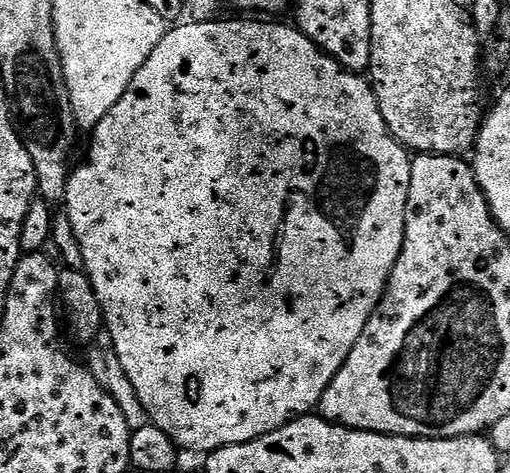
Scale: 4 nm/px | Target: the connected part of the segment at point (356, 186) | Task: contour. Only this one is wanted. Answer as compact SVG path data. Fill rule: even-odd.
M216 17L216 18L214 18L214 19L209 19L209 20L207 20L207 22L206 22L206 23L196 23L196 22L194 22L194 21L186 21L186 22L187 22L187 23L183 23L183 24L181 24L181 25L180 25L180 27L175 27L175 26L172 26L172 27L171 27L171 28L170 28L170 30L168 30L168 32L167 32L167 34L166 34L166 35L164 35L164 37L163 37L163 40L162 40L162 41L160 41L160 43L159 43L159 44L158 44L158 45L157 45L157 49L153 49L153 53L152 53L152 54L151 54L151 56L150 56L150 57L149 57L149 61L145 61L145 65L141 65L141 69L137 69L137 73L136 73L136 74L135 74L135 76L134 76L134 77L133 77L133 81L132 81L132 82L131 82L131 84L130 84L130 85L129 85L129 89L125 89L125 93L124 93L124 94L123 94L123 96L122 96L122 97L121 97L121 101L117 101L117 105L113 105L113 109L109 109L109 113L108 113L108 114L107 114L107 115L106 115L106 117L104 117L104 119L103 119L103 120L102 120L102 121L101 121L101 122L99 122L99 124L98 124L98 125L97 125L97 126L95 126L95 127L94 127L94 129L93 129L93 134L92 134L92 135L95 135L95 136L93 136L93 137L92 137L92 139L91 139L91 152L89 152L89 153L88 153L88 155L87 155L87 163L83 163L83 164L81 164L81 165L80 165L80 167L79 167L79 168L77 168L77 169L76 169L76 171L75 171L75 168L74 168L74 170L72 170L72 171L71 171L71 172L70 172L70 174L68 174L68 176L67 176L67 178L66 178L66 180L65 180L65 192L66 192L66 200L65 200L65 207L67 207L67 208L65 208L65 214L66 214L66 215L67 215L67 217L68 217L68 219L69 219L69 221L71 221L71 222L72 222L72 227L73 227L73 233L75 233L75 234L76 234L76 239L77 239L77 241L78 241L78 242L79 242L79 243L80 243L80 249L81 249L81 254L82 254L82 256L83 256L83 257L84 257L84 265L83 265L83 268L82 268L82 270L84 270L84 271L86 271L86 272L87 272L87 275L88 275L88 277L89 277L89 278L91 278L91 284L92 284L92 285L93 285L93 289L94 289L94 290L95 290L95 292L96 292L96 293L97 293L97 301L98 301L98 302L99 302L99 304L100 304L100 305L101 305L101 309L102 309L102 310L103 310L103 322L104 322L104 324L105 324L105 331L106 331L106 334L108 334L108 333L109 333L109 334L111 334L111 343L112 343L112 345L113 345L113 346L115 346L115 355L116 355L116 357L117 357L117 358L119 358L119 367L120 367L120 369L121 369L121 370L123 370L123 375L124 375L124 377L125 377L125 378L127 378L127 383L128 383L128 385L129 385L129 386L131 386L131 387L132 387L132 389L133 389L133 390L135 390L135 395L136 395L136 397L137 397L137 398L139 398L139 403L140 403L140 405L141 405L141 406L143 406L143 407L144 407L144 409L145 409L145 410L147 410L147 416L146 416L146 418L147 418L147 419L148 419L148 420L150 420L150 422L152 422L152 423L154 423L154 424L155 424L155 426L156 426L156 427L160 427L160 428L161 428L161 429L165 429L165 433L169 433L169 437L170 437L170 438L171 438L171 440L173 440L173 442L175 442L175 446L176 446L176 447L178 447L178 448L180 448L180 449L182 449L182 450L183 450L183 451L184 451L184 452L187 452L187 451L203 451L203 452L202 452L202 453L210 453L210 452L212 452L212 451L216 451L216 450L217 450L217 449L221 449L221 448L222 448L222 447L228 447L228 446L229 446L229 445L241 445L241 444L242 444L242 443L248 443L248 442L249 442L249 441L253 441L253 440L254 440L254 439L260 439L260 438L261 438L261 436L263 436L263 435L268 435L268 434L269 434L269 433L273 433L273 432L274 432L274 431L276 431L276 430L277 430L277 428L279 428L279 427L283 427L283 426L284 426L284 425L285 425L285 424L286 424L286 423L288 423L288 421L290 421L290 420L291 420L291 419L293 419L293 418L296 418L296 417L298 417L298 416L301 416L301 415L305 415L305 414L308 414L308 413L311 413L311 412L314 412L314 411L315 411L315 410L316 410L316 408L318 408L318 405L319 405L319 402L320 402L320 401L321 401L321 397L322 397L322 396L323 396L323 394L324 394L324 393L325 393L325 389L326 389L326 388L327 388L327 386L328 386L328 385L329 385L329 381L333 381L333 377L337 377L337 373L338 373L338 372L339 372L339 370L340 370L340 369L341 369L341 365L345 365L345 357L349 357L349 353L353 353L353 345L357 345L357 341L358 341L358 340L359 340L359 339L360 339L360 338L361 338L361 336L363 336L363 330L364 330L364 329L365 329L365 325L366 325L366 324L367 324L367 322L368 322L368 321L369 321L369 317L370 317L370 316L371 316L371 315L372 315L372 314L373 314L373 312L374 312L374 311L375 311L375 307L376 307L376 305L378 305L378 304L379 304L379 299L380 299L380 297L382 297L382 296L383 296L383 290L384 290L384 289L386 289L386 288L387 288L387 278L389 278L389 276L391 276L391 270L392 270L392 269L393 269L393 265L397 265L397 257L398 257L398 256L399 256L399 254L400 254L400 253L401 253L401 249L402 249L402 248L403 248L403 242L404 242L404 241L405 241L405 209L406 209L406 208L407 208L407 202L408 202L408 201L409 201L409 177L410 177L410 176L411 176L411 160L412 160L412 156L411 156L411 155L410 155L410 154L409 154L409 152L408 152L408 150L407 150L407 148L406 148L406 147L404 147L404 146L403 146L403 144L402 144L402 143L399 143L399 142L398 142L398 141L396 141L396 139L395 139L395 138L393 138L393 137L392 137L392 135L391 135L391 131L390 131L390 130L389 130L389 128L387 128L387 122L386 122L386 121L385 121L385 117L381 117L381 109L380 109L380 108L379 108L379 102L378 102L378 101L377 101L377 97L376 97L376 96L375 96L375 91L374 91L374 90L373 90L373 88L371 88L371 85L370 85L370 82L368 82L368 80L367 80L367 79L366 79L366 78L364 78L364 76L363 76L363 75L362 75L362 74L359 74L359 73L356 73L356 72L354 72L354 71L349 71L349 70L347 70L347 68L345 68L345 67L342 67L342 65L341 65L341 64L339 64L339 63L338 63L338 62L337 62L337 61L336 61L336 59L334 59L334 57L333 57L333 56L331 56L331 55L327 55L327 54L326 54L326 53L324 53L324 51L323 51L323 50L322 50L322 49L321 49L321 48L319 48L319 46L318 46L318 45L316 45L316 44L315 44L315 43L314 43L314 41L313 41L313 40L312 40L312 39L310 39L310 37L309 37L309 36L307 36L307 35L305 35L305 34L303 34L303 32L302 32L302 31L300 31L300 30L299 30L299 28L298 28L298 26L295 26L295 25L290 25L290 26L291 26L291 27L286 27L286 25L285 25L285 24L283 24L283 23L258 23L258 21L257 21L257 20L255 20L255 19L258 19L258 18L255 18L255 17L239 17L239 18L243 18L243 19L223 19L223 18L224 18L224 17Z

